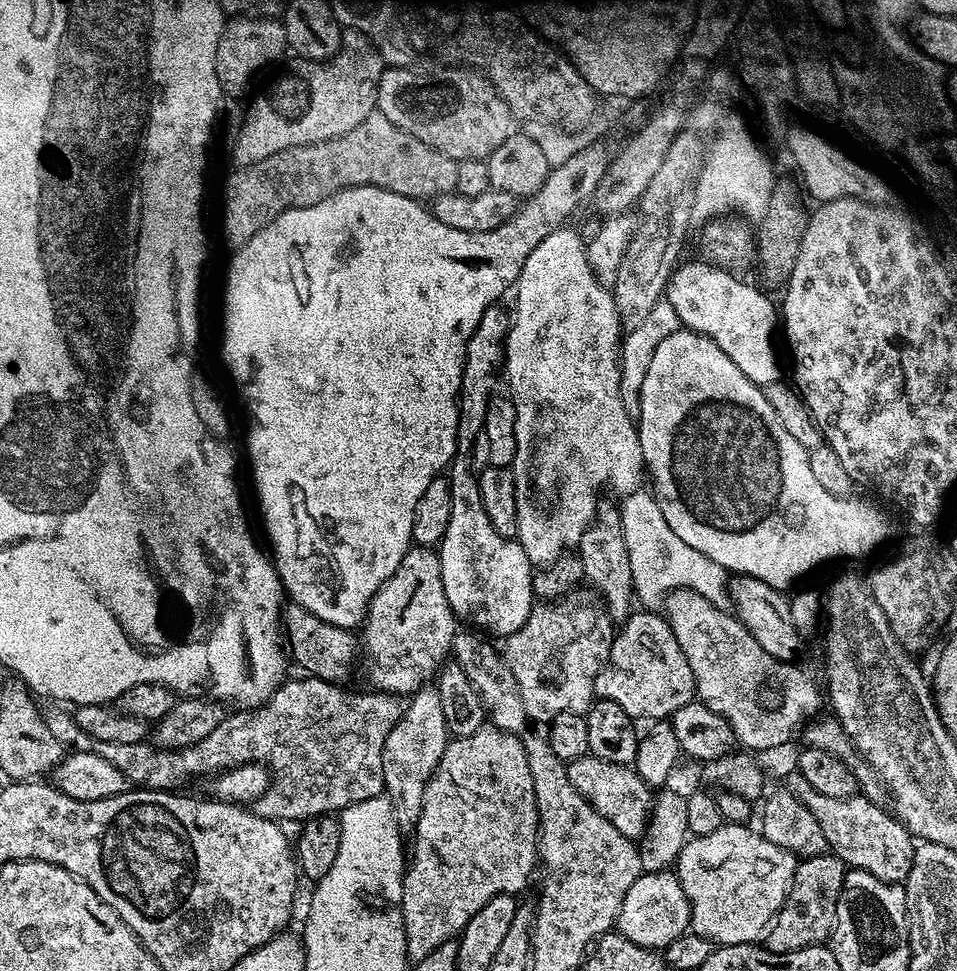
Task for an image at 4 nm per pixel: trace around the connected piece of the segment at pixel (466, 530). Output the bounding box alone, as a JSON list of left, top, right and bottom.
[438,306,534,638]

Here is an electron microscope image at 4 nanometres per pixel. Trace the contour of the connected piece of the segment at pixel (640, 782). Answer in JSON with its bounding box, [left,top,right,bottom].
[566,754,654,840]

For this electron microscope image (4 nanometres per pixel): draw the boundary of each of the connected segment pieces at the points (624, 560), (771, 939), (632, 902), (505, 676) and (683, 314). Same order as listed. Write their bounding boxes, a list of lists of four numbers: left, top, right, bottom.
[[578,503,634,622],[763,854,845,952],[616,871,692,950],[451,630,529,734],[666,262,781,386]]

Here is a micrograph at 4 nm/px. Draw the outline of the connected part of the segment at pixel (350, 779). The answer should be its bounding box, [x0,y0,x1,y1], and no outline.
[46,679,405,822]

